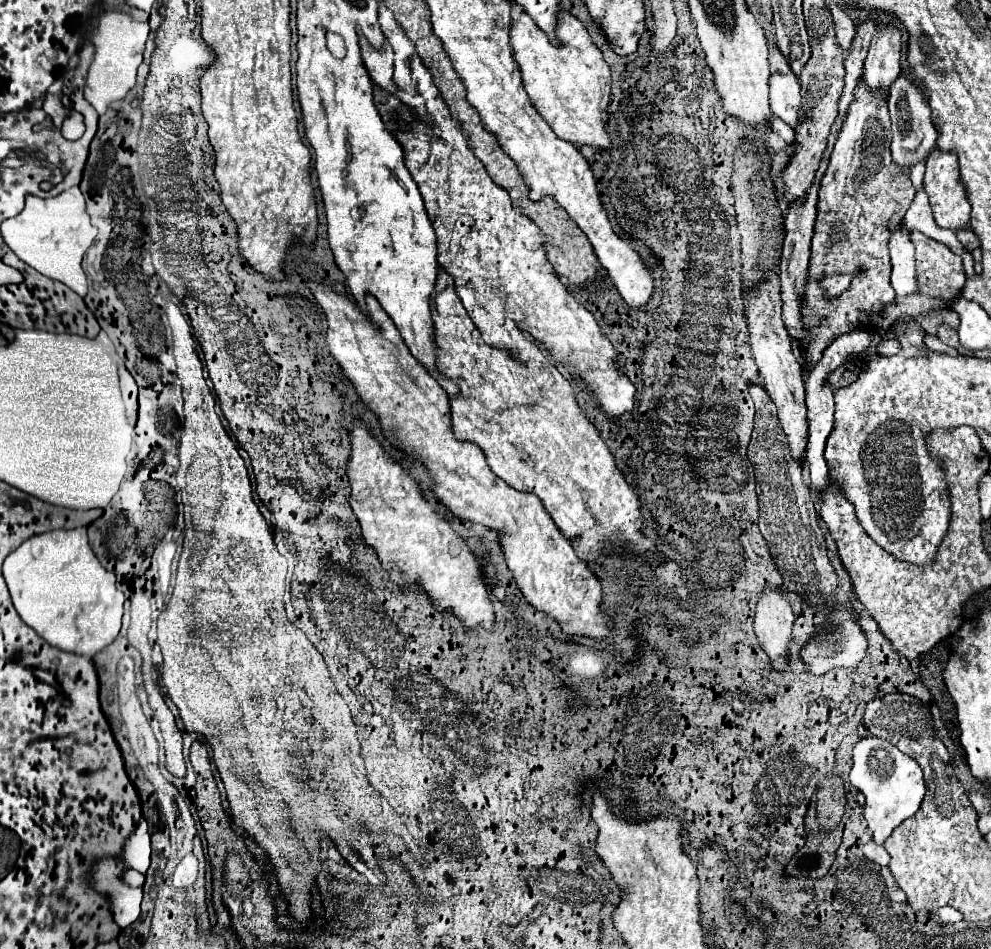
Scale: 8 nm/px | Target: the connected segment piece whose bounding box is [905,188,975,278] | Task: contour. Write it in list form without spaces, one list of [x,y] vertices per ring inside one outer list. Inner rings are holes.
[[[921,188],[917,194],[915,194],[915,200],[911,202],[907,214],[905,214],[905,228],[911,232],[911,230],[919,230],[923,232],[925,236],[945,244],[949,250],[953,250],[955,254],[959,254],[963,261],[963,268],[965,268],[965,274],[967,278],[975,276],[974,260],[971,258],[971,252],[967,252],[961,242],[957,240],[955,232],[953,230],[943,230],[935,224],[933,220],[933,214],[931,214],[931,206],[929,206],[929,196],[925,194],[925,190]]]

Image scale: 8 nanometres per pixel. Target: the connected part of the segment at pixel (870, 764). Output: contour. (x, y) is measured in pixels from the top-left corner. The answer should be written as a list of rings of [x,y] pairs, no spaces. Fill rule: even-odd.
[[[867,736],[861,738],[853,748],[853,768],[851,768],[851,784],[859,788],[865,794],[865,806],[863,816],[867,820],[867,826],[873,834],[873,840],[881,846],[887,836],[909,816],[913,816],[919,810],[919,804],[925,796],[925,782],[923,772],[919,764],[897,750],[891,742]]]

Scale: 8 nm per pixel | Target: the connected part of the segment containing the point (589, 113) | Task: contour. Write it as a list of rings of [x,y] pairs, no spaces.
[[[563,10],[559,12],[557,38],[563,42],[561,46],[553,46],[547,34],[537,30],[537,24],[529,18],[529,14],[523,14],[523,20],[513,24],[511,46],[523,74],[525,92],[559,138],[565,138],[579,148],[613,148],[613,142],[605,132],[605,124],[609,120],[607,106],[611,100],[611,72],[601,50],[593,44],[585,26]]]

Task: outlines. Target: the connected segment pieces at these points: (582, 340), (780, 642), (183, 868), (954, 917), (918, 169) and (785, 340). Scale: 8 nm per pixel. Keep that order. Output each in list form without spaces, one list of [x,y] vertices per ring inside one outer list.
[[[379,8],[379,26],[395,52],[395,60],[393,60],[395,84],[399,88],[415,88],[427,100],[427,112],[435,120],[435,126],[427,122],[419,122],[419,120],[413,120],[409,130],[401,130],[399,126],[397,138],[405,150],[405,166],[409,174],[413,174],[413,180],[417,182],[417,188],[423,196],[429,220],[435,226],[439,266],[455,280],[455,288],[469,290],[485,306],[485,310],[491,314],[491,320],[493,320],[489,324],[495,324],[497,328],[497,326],[505,326],[513,322],[521,332],[531,334],[553,354],[555,362],[561,368],[567,368],[571,372],[573,380],[579,380],[585,384],[585,388],[597,400],[597,406],[607,418],[611,418],[613,422],[619,420],[625,412],[633,410],[637,388],[619,370],[617,350],[613,348],[609,338],[601,332],[593,314],[581,304],[577,304],[577,300],[561,284],[559,276],[553,270],[553,264],[547,258],[547,240],[541,238],[543,236],[541,230],[527,216],[521,216],[521,212],[513,208],[509,194],[491,180],[491,176],[485,172],[485,166],[475,158],[469,146],[467,134],[459,130],[457,122],[453,122],[447,110],[447,104],[439,100],[439,90],[433,84],[429,70],[425,70],[421,58],[415,52],[413,42],[409,42],[403,28],[399,26],[399,22],[393,18],[393,14],[387,8]]]
[[[765,588],[755,610],[755,634],[775,670],[787,668],[787,646],[791,640],[793,610],[779,588]]]
[[[183,858],[177,866],[175,866],[175,872],[173,872],[173,886],[177,888],[185,888],[185,886],[191,886],[197,878],[197,860],[195,858]]]
[[[943,906],[937,910],[937,915],[944,923],[955,923],[963,920],[962,914],[951,906]]]
[[[921,160],[921,162],[917,162],[917,164],[911,166],[911,182],[913,182],[915,188],[921,188],[923,174],[925,174],[925,160]]]
[[[769,280],[753,284],[749,292],[745,294],[745,322],[749,330],[749,346],[751,346],[751,358],[755,360],[759,374],[763,376],[763,386],[769,392],[773,404],[777,406],[781,426],[789,438],[789,448],[793,458],[801,460],[807,448],[807,406],[805,406],[805,386],[801,380],[803,368],[799,358],[795,356],[791,348],[791,340],[787,336],[787,330],[781,320],[781,296],[779,296],[779,284],[773,284]]]

